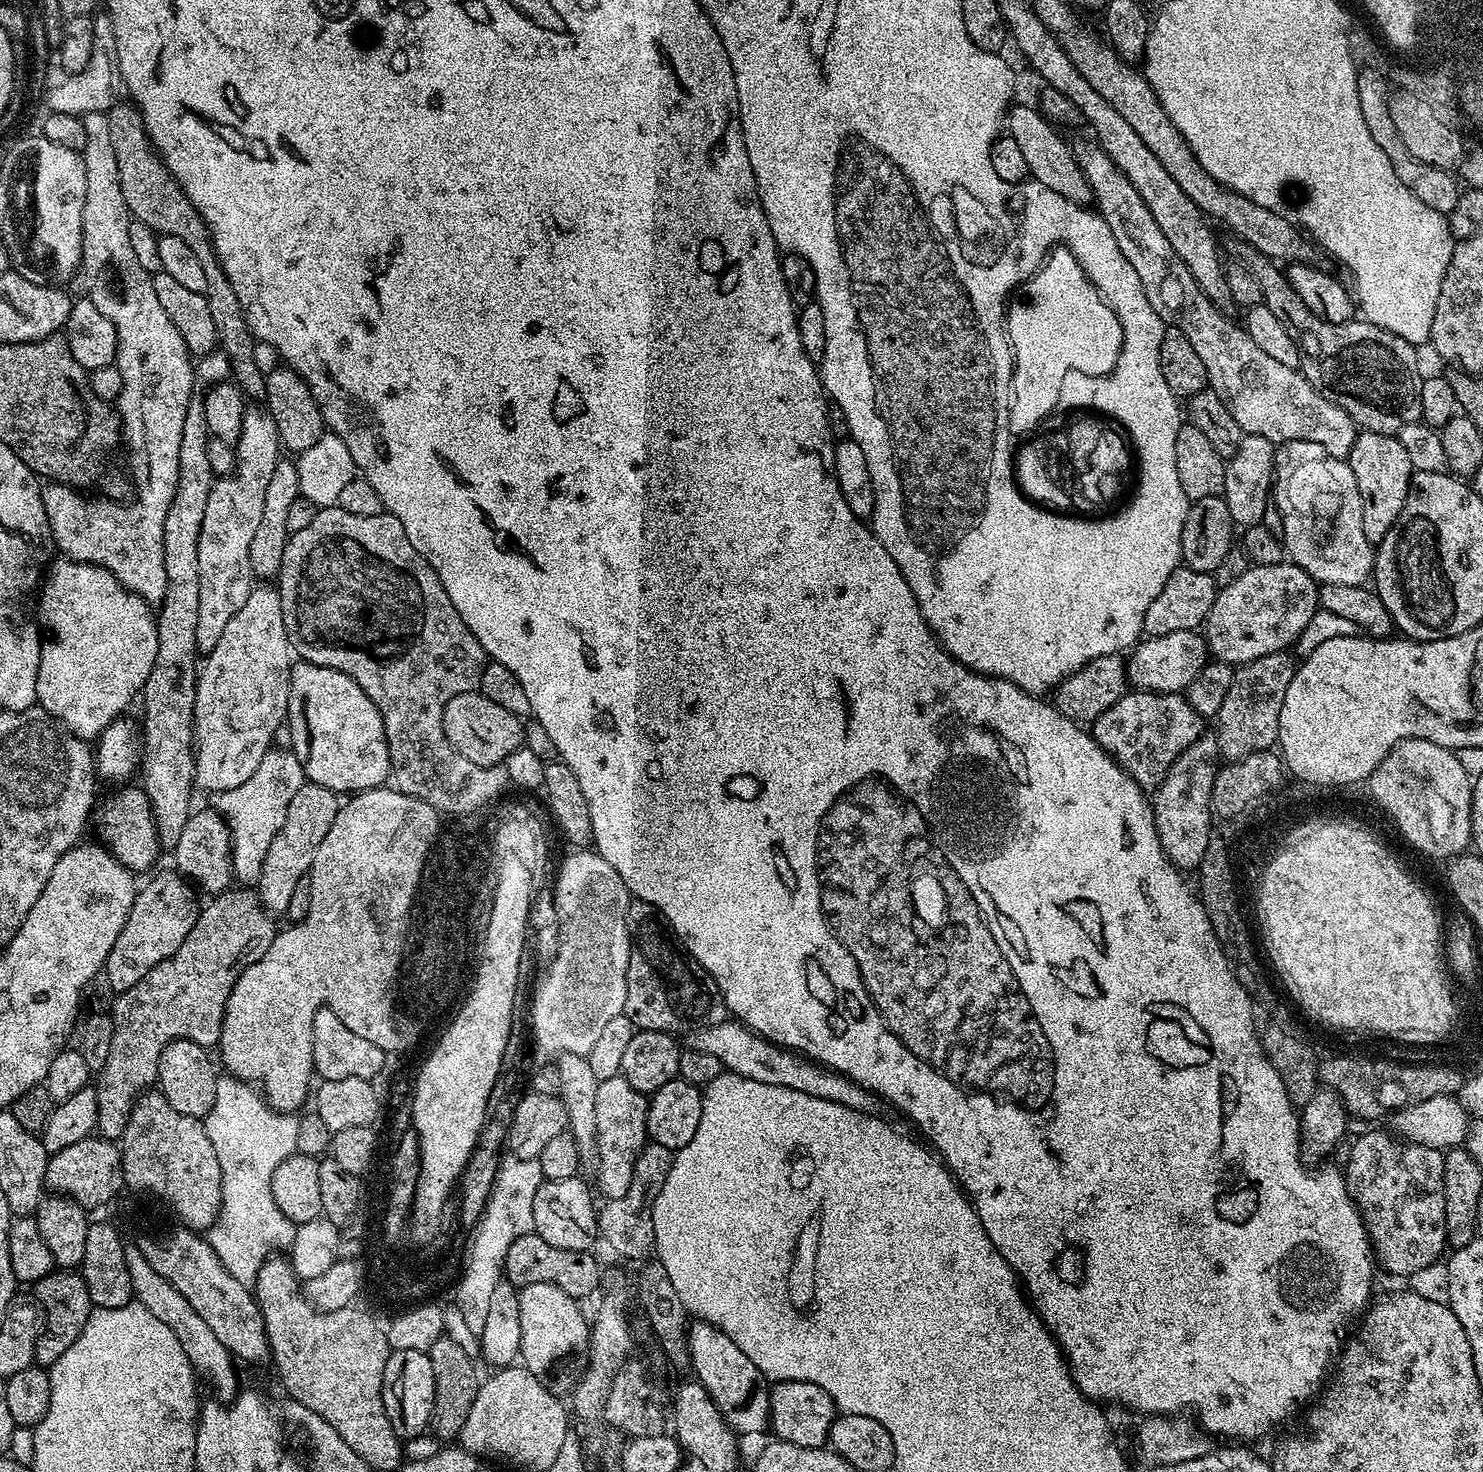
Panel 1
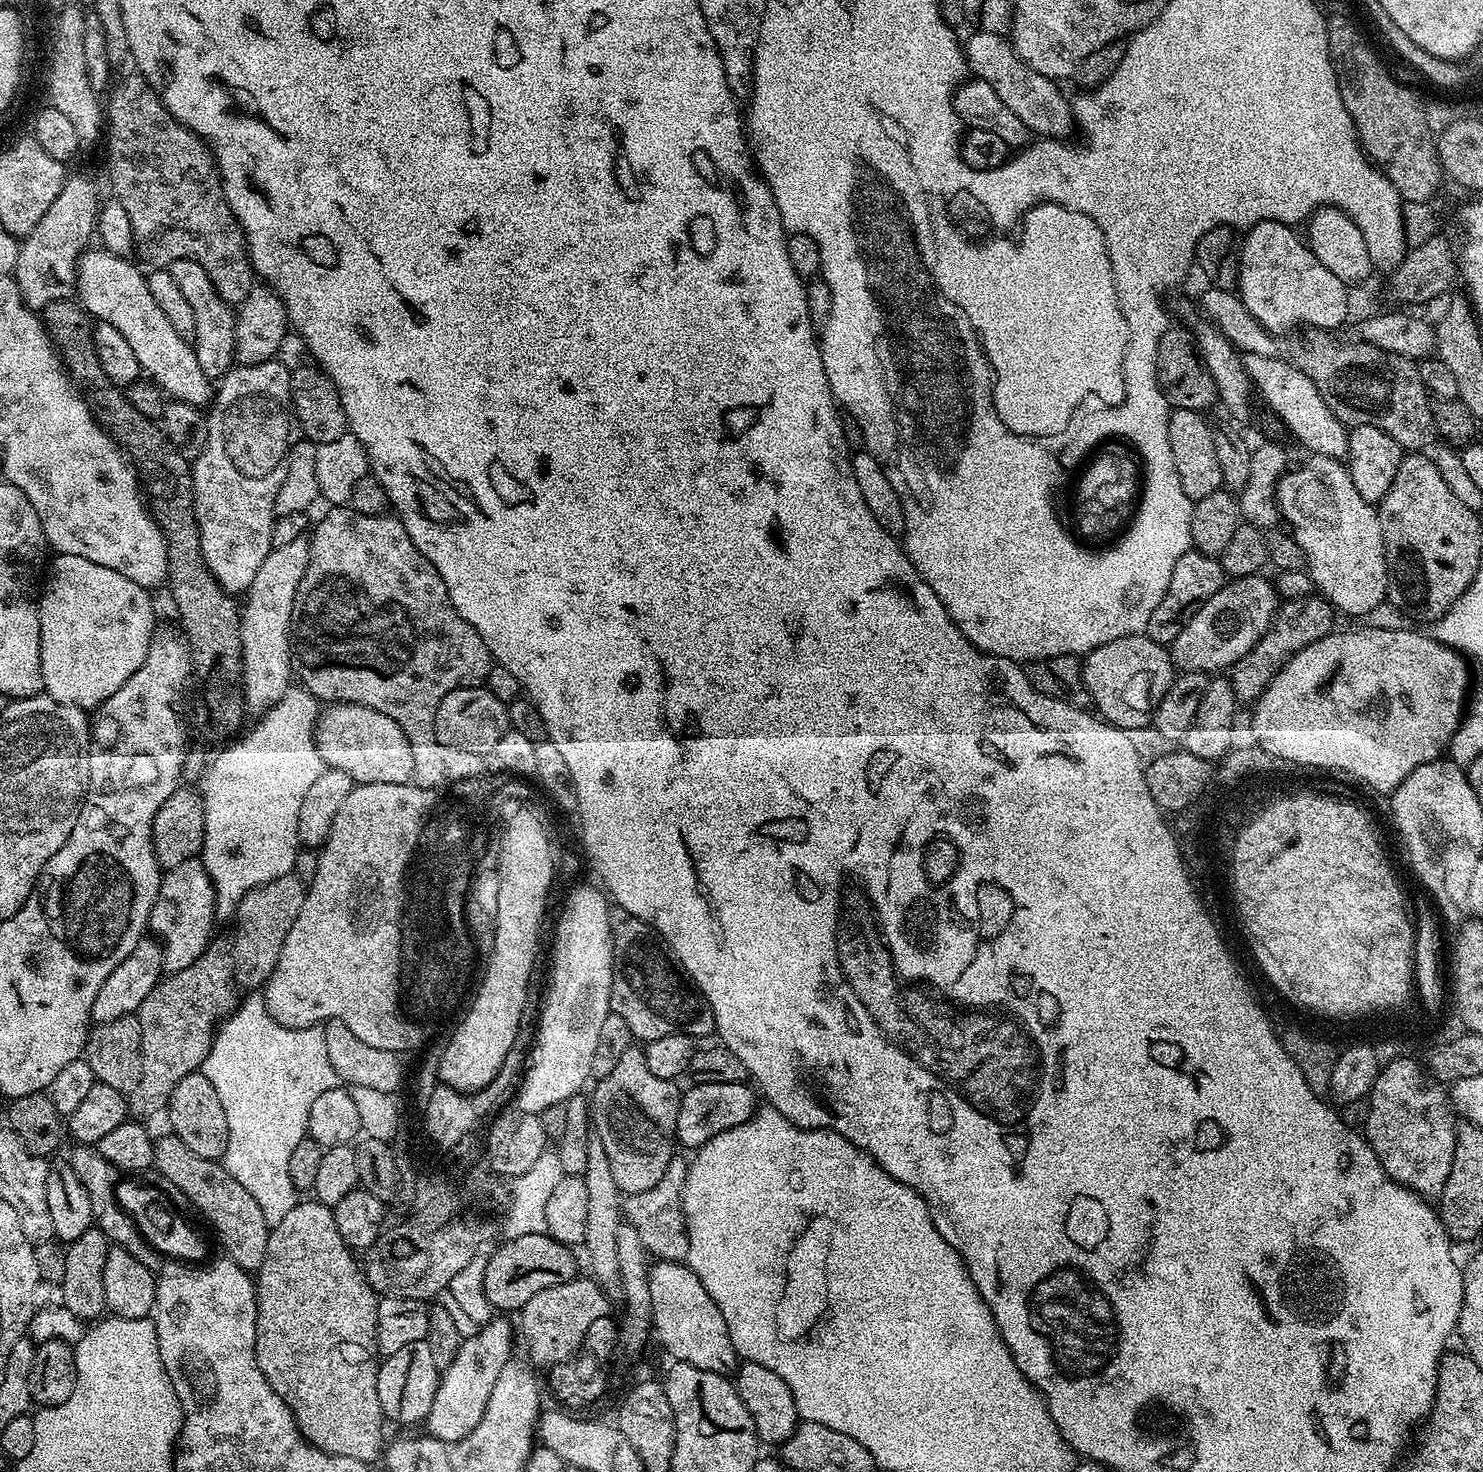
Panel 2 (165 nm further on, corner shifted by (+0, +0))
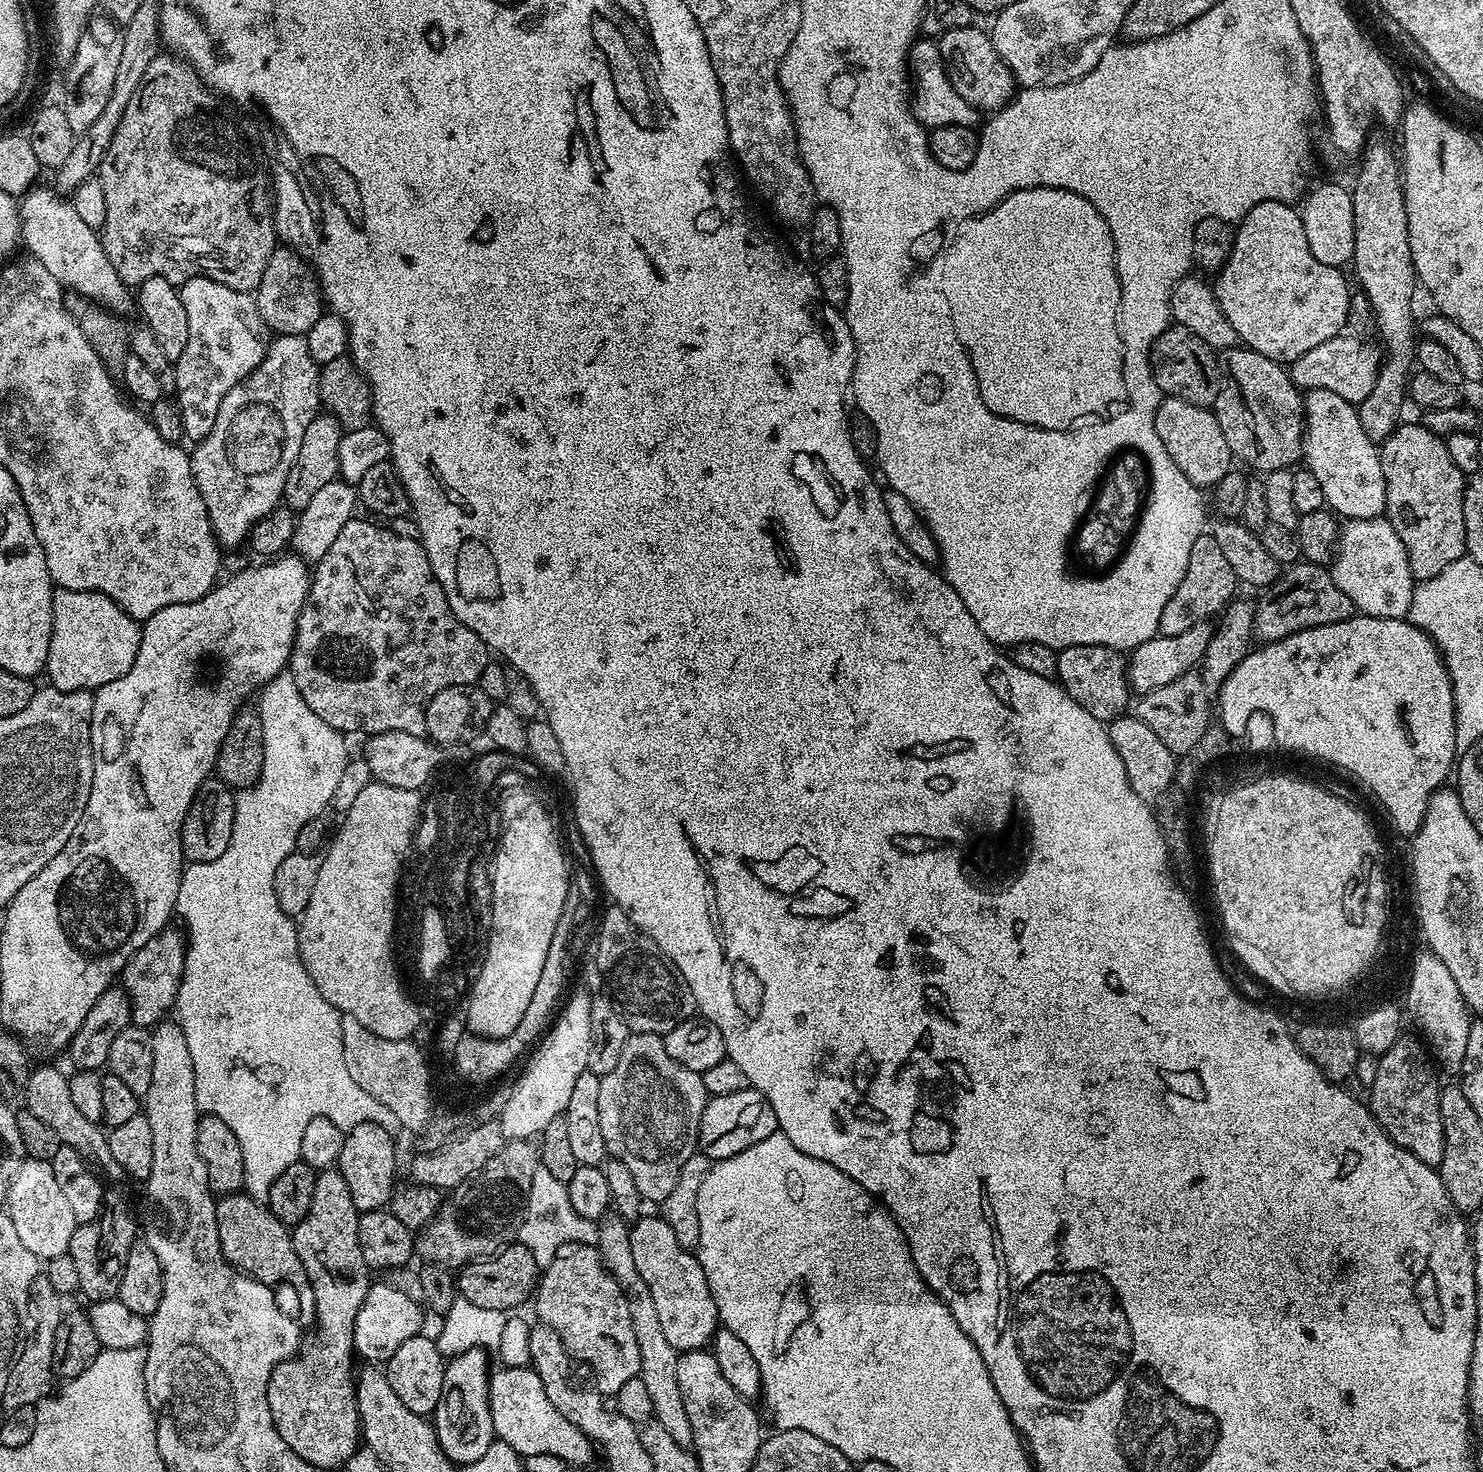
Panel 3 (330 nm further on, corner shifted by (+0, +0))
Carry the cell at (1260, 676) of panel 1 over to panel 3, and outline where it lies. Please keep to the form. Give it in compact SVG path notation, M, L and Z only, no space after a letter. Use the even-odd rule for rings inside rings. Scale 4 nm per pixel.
M1297 562L1275 580L1269 588L1263 589L1261 600L1255 601L1253 637L1260 644L1272 644L1290 634L1310 630L1314 626L1326 626L1334 622L1349 620L1354 609L1350 598L1338 590L1332 580L1331 571L1319 564Z

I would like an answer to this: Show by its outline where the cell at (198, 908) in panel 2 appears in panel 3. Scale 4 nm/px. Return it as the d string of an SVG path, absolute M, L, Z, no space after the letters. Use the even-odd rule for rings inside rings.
M179 927L163 928L146 946L142 946L128 959L118 980L130 1002L132 1024L137 1028L151 1029L173 1011L178 986L184 969L186 936Z

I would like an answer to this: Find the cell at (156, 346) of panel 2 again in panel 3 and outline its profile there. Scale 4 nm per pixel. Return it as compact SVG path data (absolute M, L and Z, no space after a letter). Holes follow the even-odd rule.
M40 187L29 188L18 204L23 247L32 251L29 252L31 259L42 262L42 266L58 278L61 288L85 296L109 312L124 314L128 307L133 307L134 296L129 285L118 278L118 270L110 266L97 229L86 226L71 199L65 198L55 187Z

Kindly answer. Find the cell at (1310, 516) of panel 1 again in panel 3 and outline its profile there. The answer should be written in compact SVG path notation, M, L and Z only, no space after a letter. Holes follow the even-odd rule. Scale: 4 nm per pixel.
M1387 518L1347 521L1339 529L1338 551L1331 561L1330 571L1338 590L1350 598L1357 613L1387 620L1407 617L1414 577L1406 546L1402 546L1402 538L1398 538L1394 526Z

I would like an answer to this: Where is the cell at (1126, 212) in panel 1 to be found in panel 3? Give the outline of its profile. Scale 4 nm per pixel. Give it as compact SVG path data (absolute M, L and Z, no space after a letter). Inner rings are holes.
M969 26L958 30L950 30L939 37L938 43L940 53L944 59L944 69L948 72L948 77L954 86L954 90L958 90L958 94L962 94L962 98L966 98L966 102L970 102L970 106L974 106L981 113L992 114L1003 108L1005 104L1015 97L1018 85L1013 80L1010 69L1001 62L998 50L992 44L991 35L985 29L983 32L982 29L976 27Z

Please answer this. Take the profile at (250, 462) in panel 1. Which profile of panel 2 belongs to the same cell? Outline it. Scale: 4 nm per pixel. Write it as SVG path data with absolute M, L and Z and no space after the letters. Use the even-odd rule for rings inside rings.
M275 358L262 363L237 365L221 377L206 412L208 436L200 449L200 456L192 464L196 521L200 527L206 566L210 566L210 574L214 574L216 581L229 594L247 593L254 582L254 574L258 574L258 566L266 562L266 554L273 550L272 522L277 517L274 498L278 498L278 486L282 486L282 478L286 478L288 455L298 439L296 412L292 409L290 394L291 377L291 371Z

